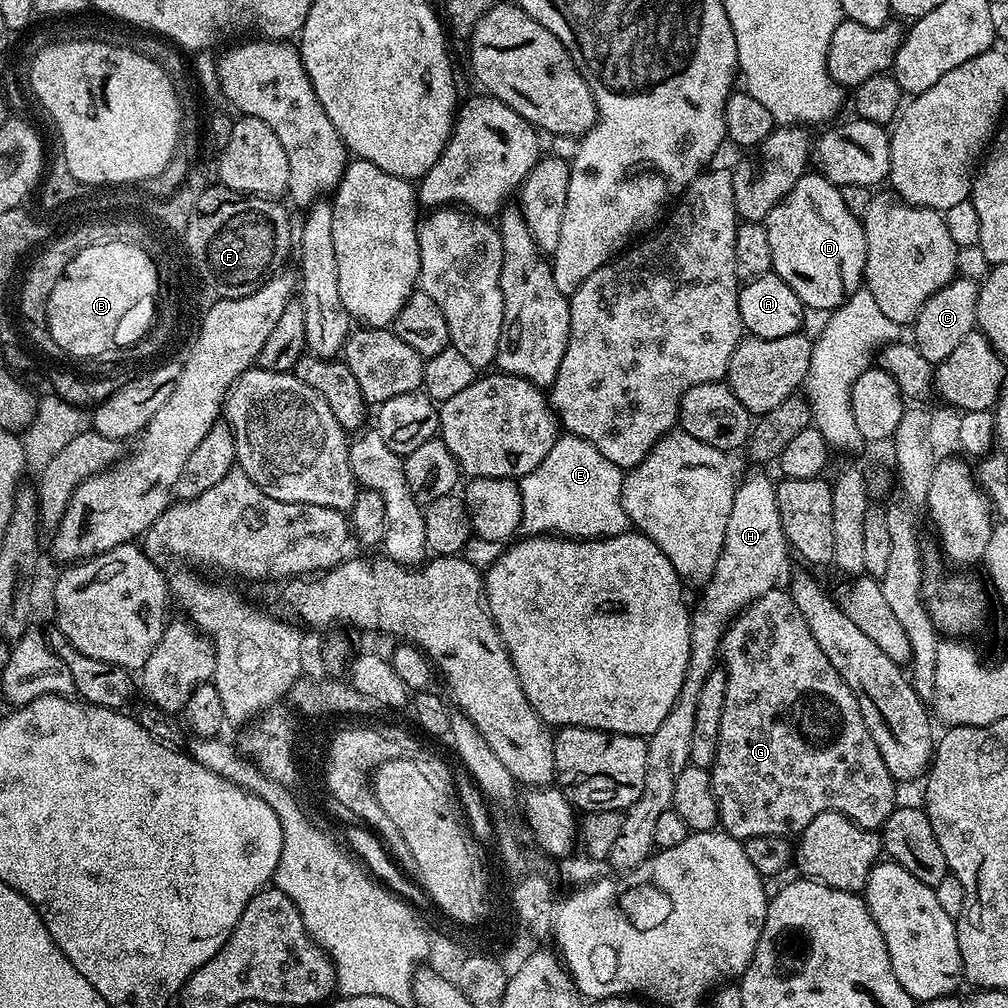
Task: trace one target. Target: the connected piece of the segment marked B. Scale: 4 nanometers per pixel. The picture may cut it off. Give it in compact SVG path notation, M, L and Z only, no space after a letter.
M126 242L102 243L82 250L66 266L62 278L54 286L48 303L49 337L64 352L72 356L104 356L114 353L114 344L136 339L151 317L150 298L154 288L152 267L144 261L136 248L126 247Z

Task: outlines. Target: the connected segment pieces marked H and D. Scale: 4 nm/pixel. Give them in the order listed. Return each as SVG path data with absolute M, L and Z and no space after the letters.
M752 472L745 480L741 479L737 483L734 506L730 506L730 522L726 522L726 542L722 546L722 554L714 566L714 574L703 585L701 592L704 593L700 601L694 604L690 612L690 662L686 666L686 678L680 696L666 722L662 722L662 726L658 726L658 730L647 737L646 786L642 786L638 802L631 804L623 813L620 833L614 846L610 846L607 863L613 864L617 873L623 874L629 868L636 868L656 848L654 821L672 806L674 782L678 782L678 774L682 774L682 770L689 765L690 738L694 734L694 710L698 706L698 694L702 694L702 682L706 682L706 678L717 667L724 631L748 605L781 583L780 571L787 566L788 556L788 540L778 518L776 484L764 472Z
M806 174L798 178L794 190L781 198L762 223L770 238L772 271L798 294L805 309L837 309L849 294L862 288L868 249L864 226L846 210L840 188L826 177Z

